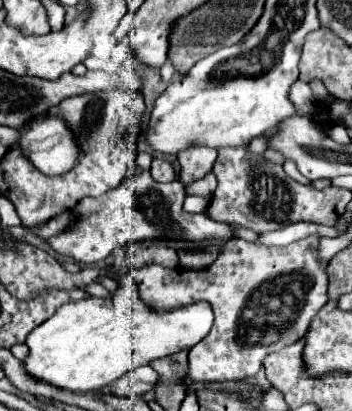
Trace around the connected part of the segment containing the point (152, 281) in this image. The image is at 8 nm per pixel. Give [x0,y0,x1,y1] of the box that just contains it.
[132,235,328,383]

